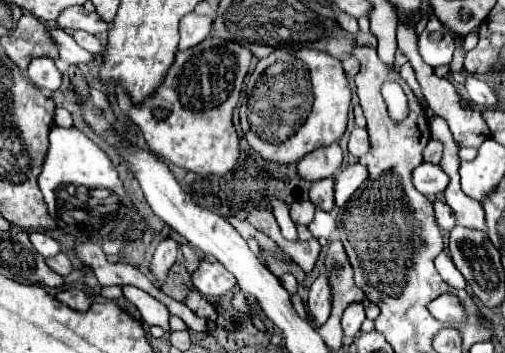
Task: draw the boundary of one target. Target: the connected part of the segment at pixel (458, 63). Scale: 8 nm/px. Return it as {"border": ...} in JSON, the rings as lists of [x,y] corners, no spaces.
{"border":[[[456,37],[456,53],[454,53],[452,63],[448,65],[448,67],[450,67],[450,73],[464,71],[464,57],[466,57],[466,53],[464,53],[464,49],[462,49],[462,39]]]}

